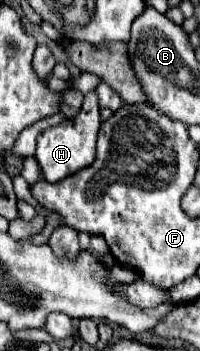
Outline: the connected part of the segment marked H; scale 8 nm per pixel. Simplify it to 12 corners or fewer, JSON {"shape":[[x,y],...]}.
{"shape":[[99,97],[75,119],[39,133],[35,159],[49,183],[95,157]]}

